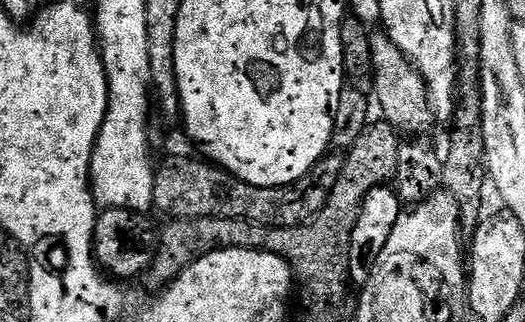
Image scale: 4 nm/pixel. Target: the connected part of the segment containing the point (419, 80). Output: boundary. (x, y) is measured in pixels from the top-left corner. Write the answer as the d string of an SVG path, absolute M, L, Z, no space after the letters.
M379 32L371 38L371 68L373 70L371 94L374 103L376 100L381 110L380 117L402 135L427 133L433 124L427 96L428 83L386 33Z

